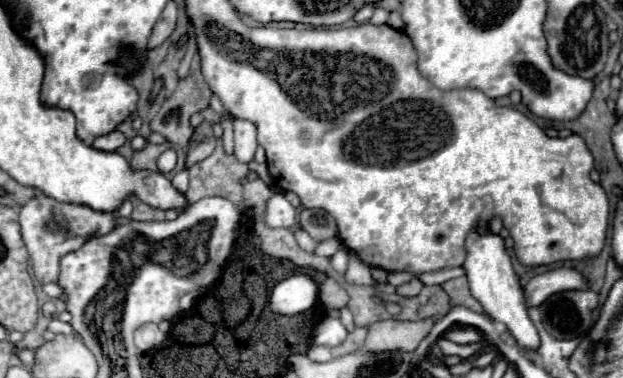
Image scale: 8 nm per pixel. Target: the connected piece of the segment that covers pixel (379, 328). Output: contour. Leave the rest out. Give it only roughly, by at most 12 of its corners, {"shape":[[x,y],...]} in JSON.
{"shape":[[435,318],[383,320],[369,328],[365,350],[413,352]]}

